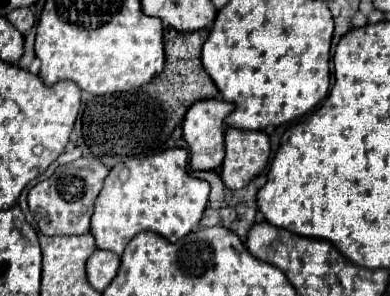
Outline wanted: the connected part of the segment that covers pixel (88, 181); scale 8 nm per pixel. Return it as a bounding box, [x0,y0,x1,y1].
[28,157,108,235]

